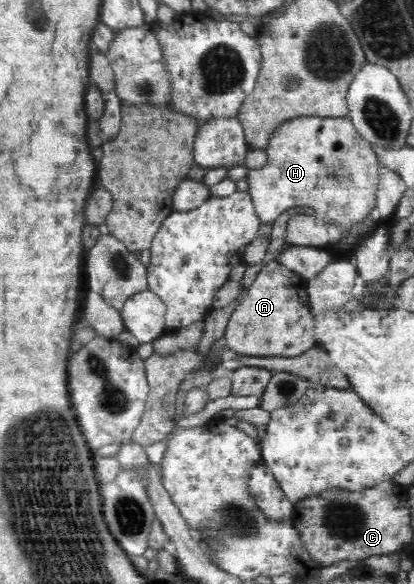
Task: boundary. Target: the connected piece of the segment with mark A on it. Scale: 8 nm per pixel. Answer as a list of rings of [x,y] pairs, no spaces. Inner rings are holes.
[[[277,261],[267,263],[233,311],[225,328],[226,347],[235,356],[295,358],[316,346],[308,280]]]

